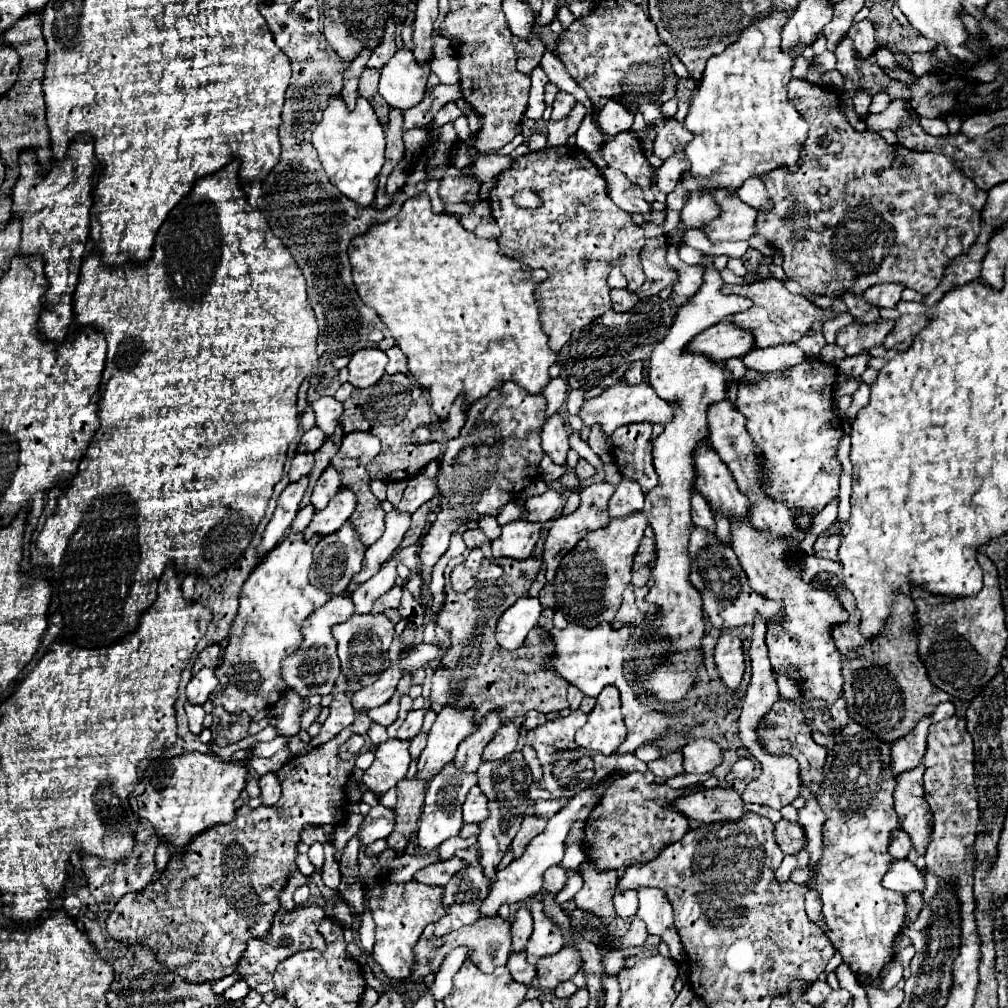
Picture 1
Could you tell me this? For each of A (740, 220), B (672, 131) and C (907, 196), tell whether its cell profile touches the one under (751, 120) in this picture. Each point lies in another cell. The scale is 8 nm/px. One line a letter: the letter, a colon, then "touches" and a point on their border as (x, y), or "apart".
A: touches (716, 218)
B: touches (687, 131)
C: touches (788, 170)

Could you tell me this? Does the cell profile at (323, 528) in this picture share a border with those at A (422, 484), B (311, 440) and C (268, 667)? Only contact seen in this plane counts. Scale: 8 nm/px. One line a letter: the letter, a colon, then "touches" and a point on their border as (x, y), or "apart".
A: apart
B: apart
C: touches (311, 538)

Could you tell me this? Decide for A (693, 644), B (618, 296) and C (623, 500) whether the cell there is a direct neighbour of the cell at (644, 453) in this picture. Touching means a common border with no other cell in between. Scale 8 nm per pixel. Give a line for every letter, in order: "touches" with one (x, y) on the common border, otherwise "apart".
A: touches (653, 467)
B: apart
C: touches (637, 483)

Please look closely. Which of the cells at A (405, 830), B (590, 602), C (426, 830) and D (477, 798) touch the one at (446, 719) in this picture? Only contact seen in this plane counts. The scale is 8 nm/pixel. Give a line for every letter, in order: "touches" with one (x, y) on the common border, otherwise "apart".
A: touches (420, 781)
B: apart
C: touches (440, 771)
D: apart

